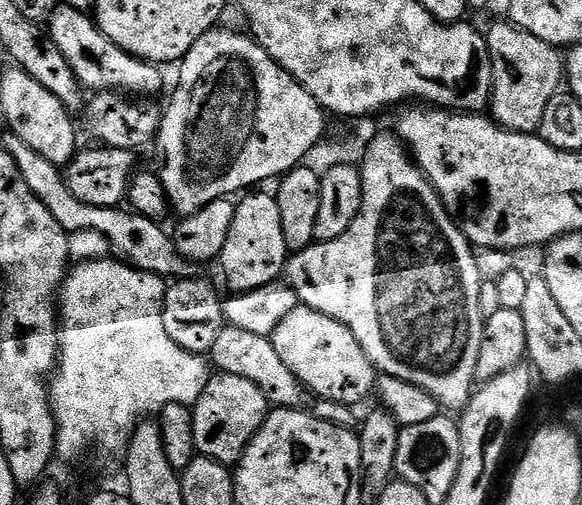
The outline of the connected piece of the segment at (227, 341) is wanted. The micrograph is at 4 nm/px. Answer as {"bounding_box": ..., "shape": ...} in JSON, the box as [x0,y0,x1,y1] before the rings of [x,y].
{"bounding_box":[211,325,307,408],"shape":[[[228,325],[222,326],[217,336],[213,338],[211,363],[218,372],[227,375],[242,375],[255,381],[255,385],[263,389],[267,401],[274,408],[300,408],[304,404],[301,402],[307,398],[305,386],[299,381],[299,377],[295,377],[295,373],[291,373],[291,369],[287,369],[283,357],[275,353],[275,345],[269,335],[251,333]]]}

